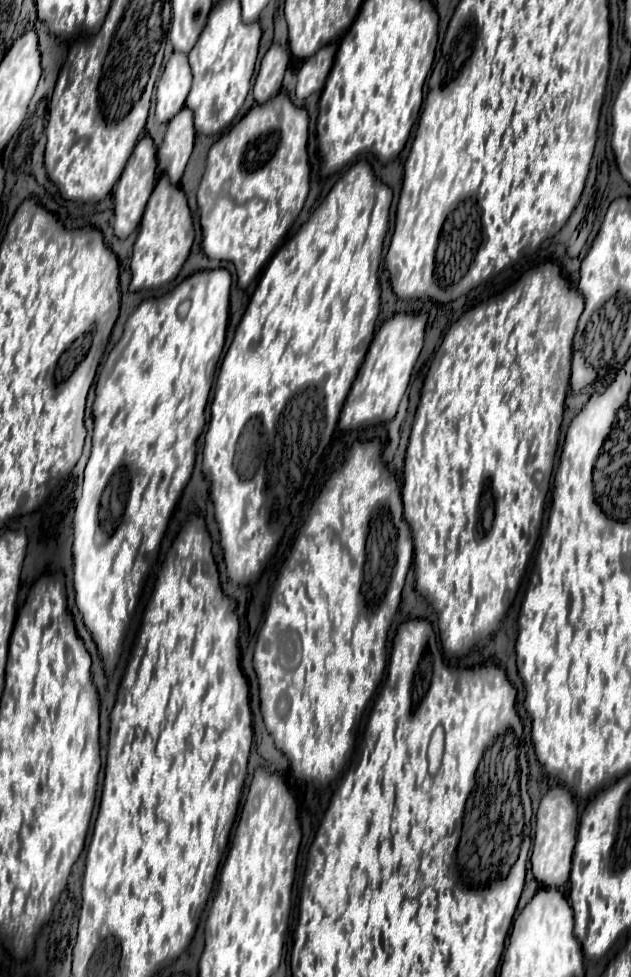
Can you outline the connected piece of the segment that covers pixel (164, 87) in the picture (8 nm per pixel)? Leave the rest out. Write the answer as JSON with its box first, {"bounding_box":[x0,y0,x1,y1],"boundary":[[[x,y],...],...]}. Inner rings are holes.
{"bounding_box":[155,52,191,122],"boundary":[[[173,52],[155,88],[157,122],[169,122],[183,106],[191,88],[191,70],[185,52]]]}

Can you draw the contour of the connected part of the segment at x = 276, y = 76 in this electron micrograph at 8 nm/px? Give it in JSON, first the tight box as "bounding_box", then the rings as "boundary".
{"bounding_box":[253,44,291,104],"boundary":[[[271,44],[269,50],[265,52],[263,60],[261,60],[261,68],[255,80],[255,88],[253,88],[253,96],[257,100],[257,104],[269,100],[271,96],[275,96],[281,90],[281,82],[283,82],[283,74],[289,66],[291,54],[285,46],[281,44]]]}

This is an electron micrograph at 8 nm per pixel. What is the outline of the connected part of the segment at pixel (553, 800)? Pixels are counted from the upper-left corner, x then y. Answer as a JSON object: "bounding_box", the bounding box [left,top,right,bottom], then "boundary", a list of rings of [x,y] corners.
{"bounding_box":[531,786,577,886],"boundary":[[[553,786],[547,790],[547,794],[539,802],[537,810],[537,826],[535,826],[535,844],[531,854],[531,870],[533,876],[543,886],[563,886],[569,880],[571,870],[571,854],[577,838],[577,806],[573,802],[573,796],[563,786]]]}

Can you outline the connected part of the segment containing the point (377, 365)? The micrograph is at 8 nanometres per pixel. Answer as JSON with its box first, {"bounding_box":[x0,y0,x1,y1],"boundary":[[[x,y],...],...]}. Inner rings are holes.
{"bounding_box":[339,312,427,430],"boundary":[[[397,312],[381,324],[381,328],[373,336],[367,356],[353,380],[349,396],[343,404],[343,410],[339,416],[341,430],[361,428],[361,426],[377,424],[377,422],[389,422],[395,416],[397,406],[411,380],[413,366],[423,348],[425,324],[427,324],[425,312]]]}

